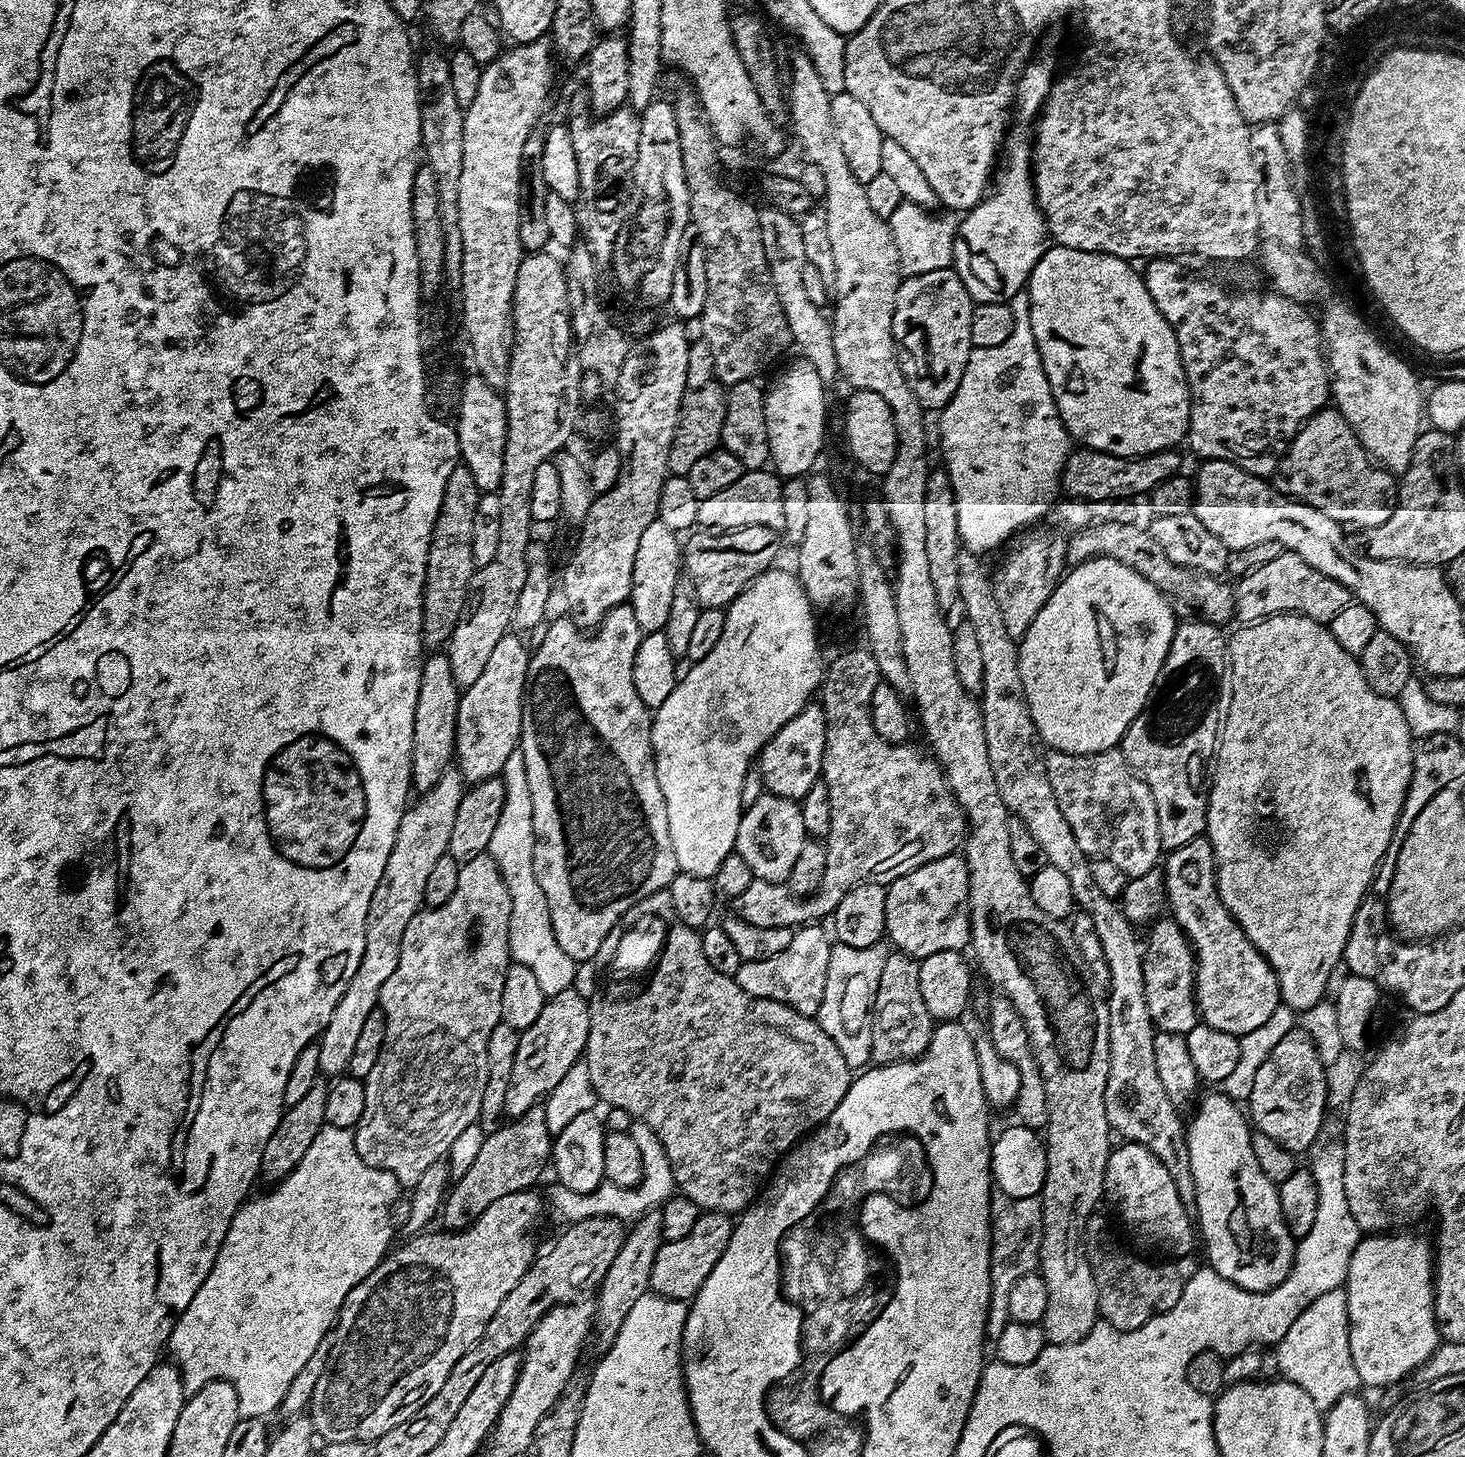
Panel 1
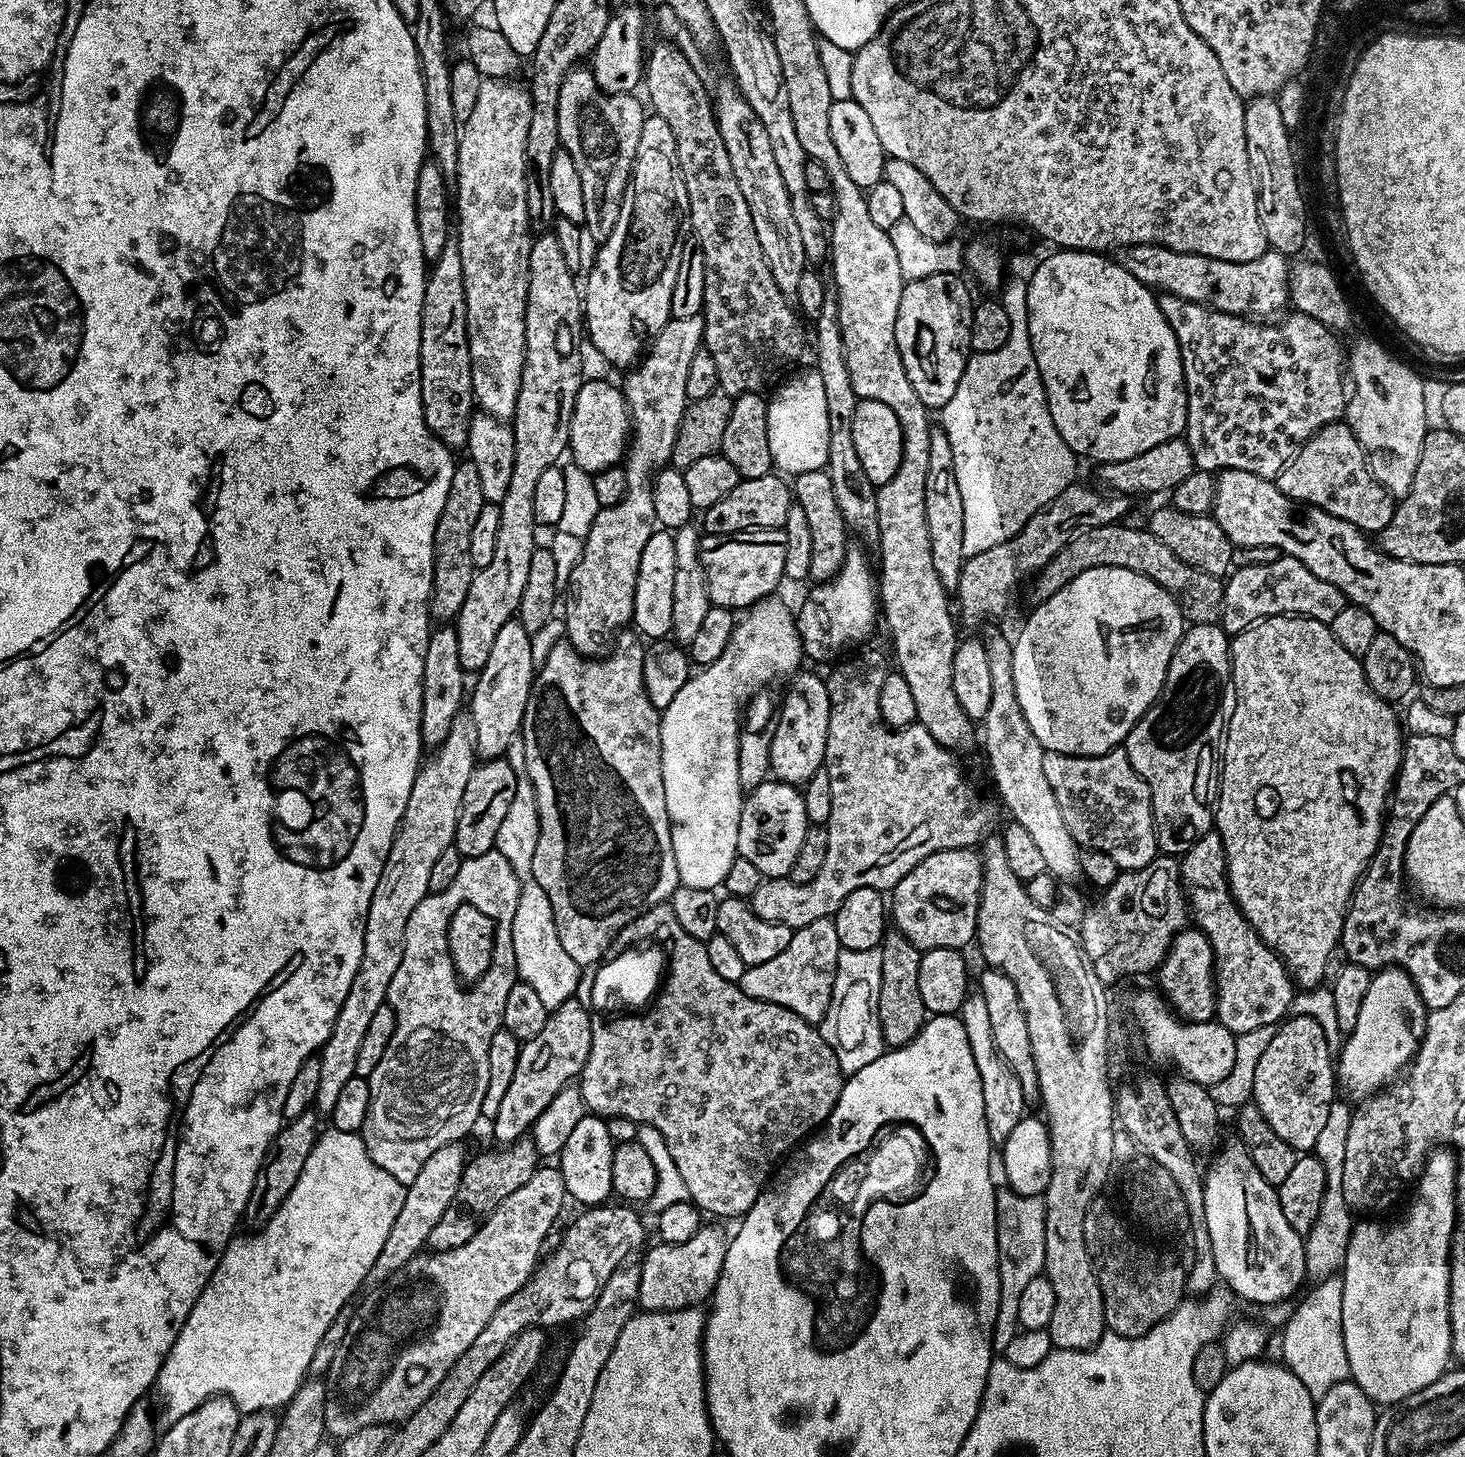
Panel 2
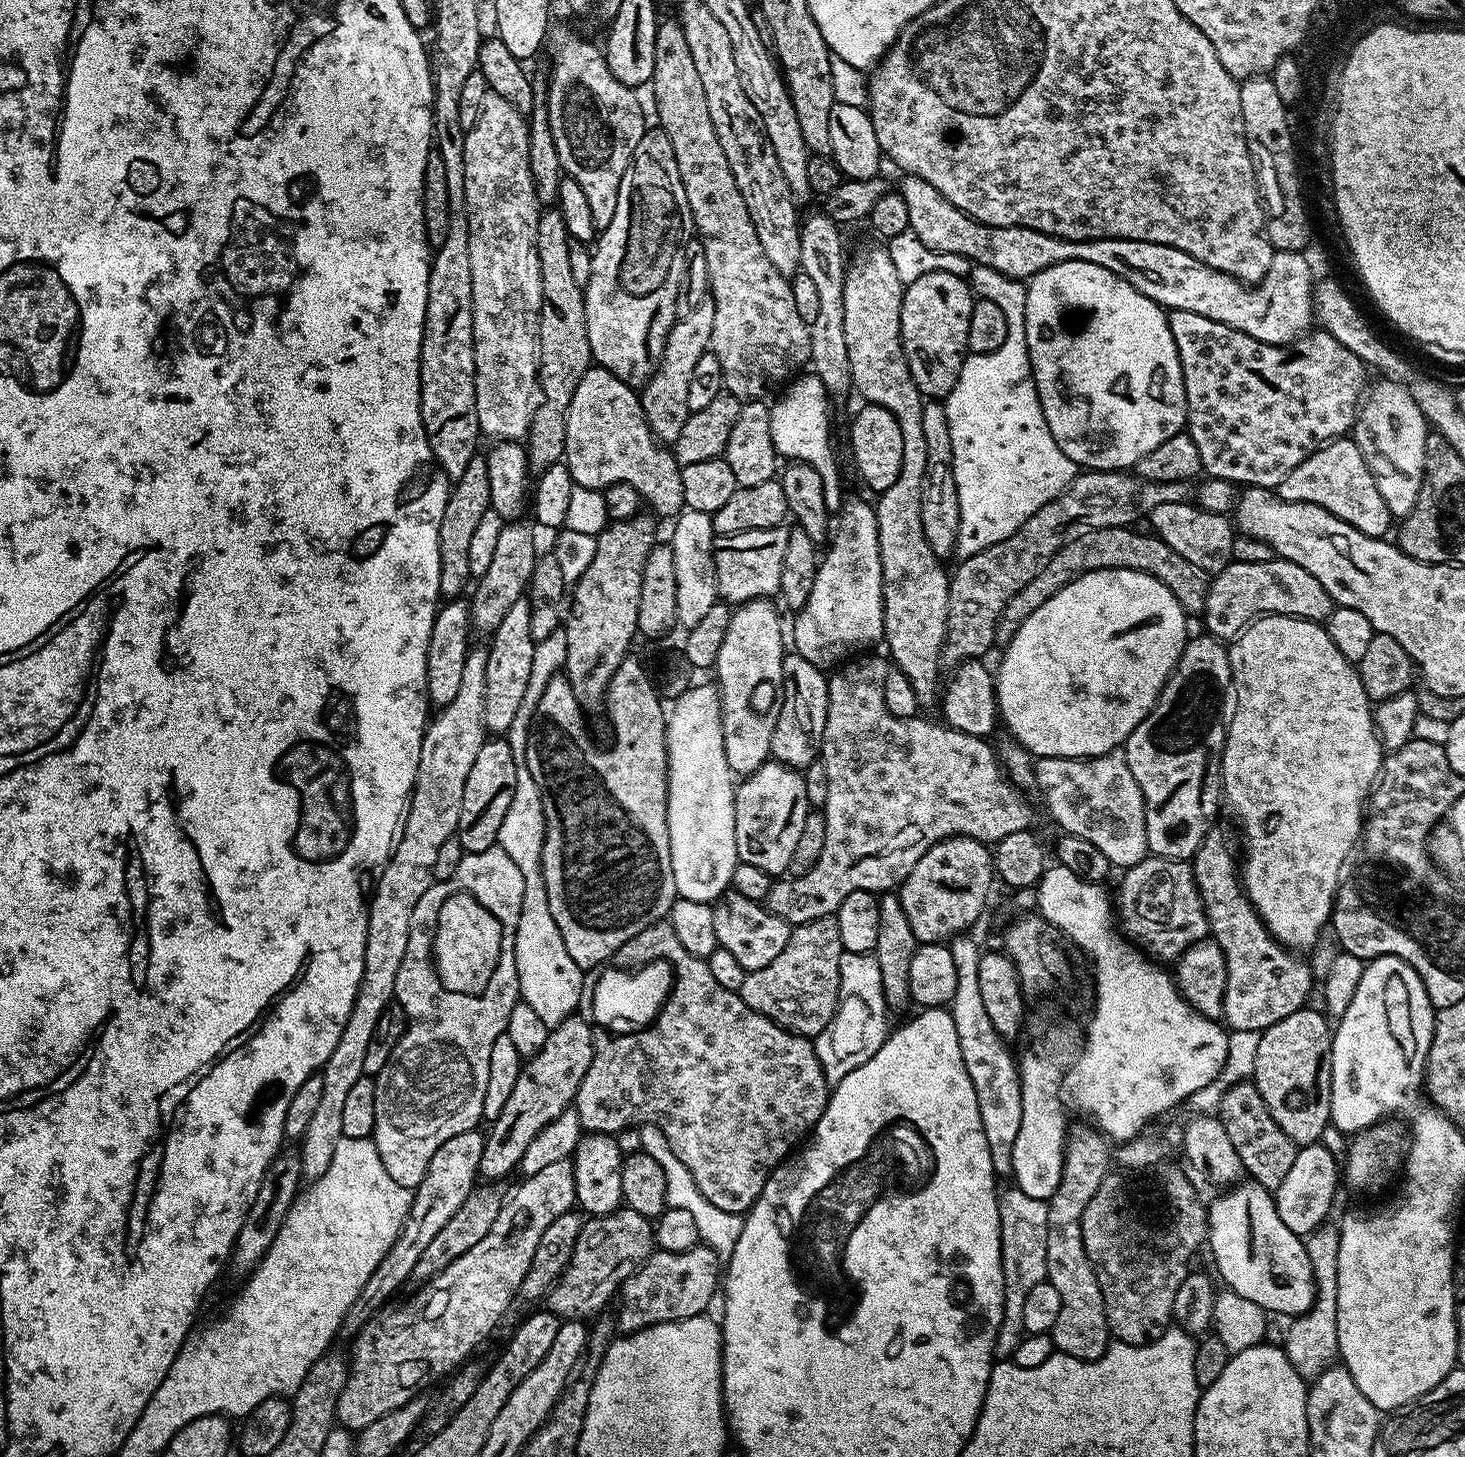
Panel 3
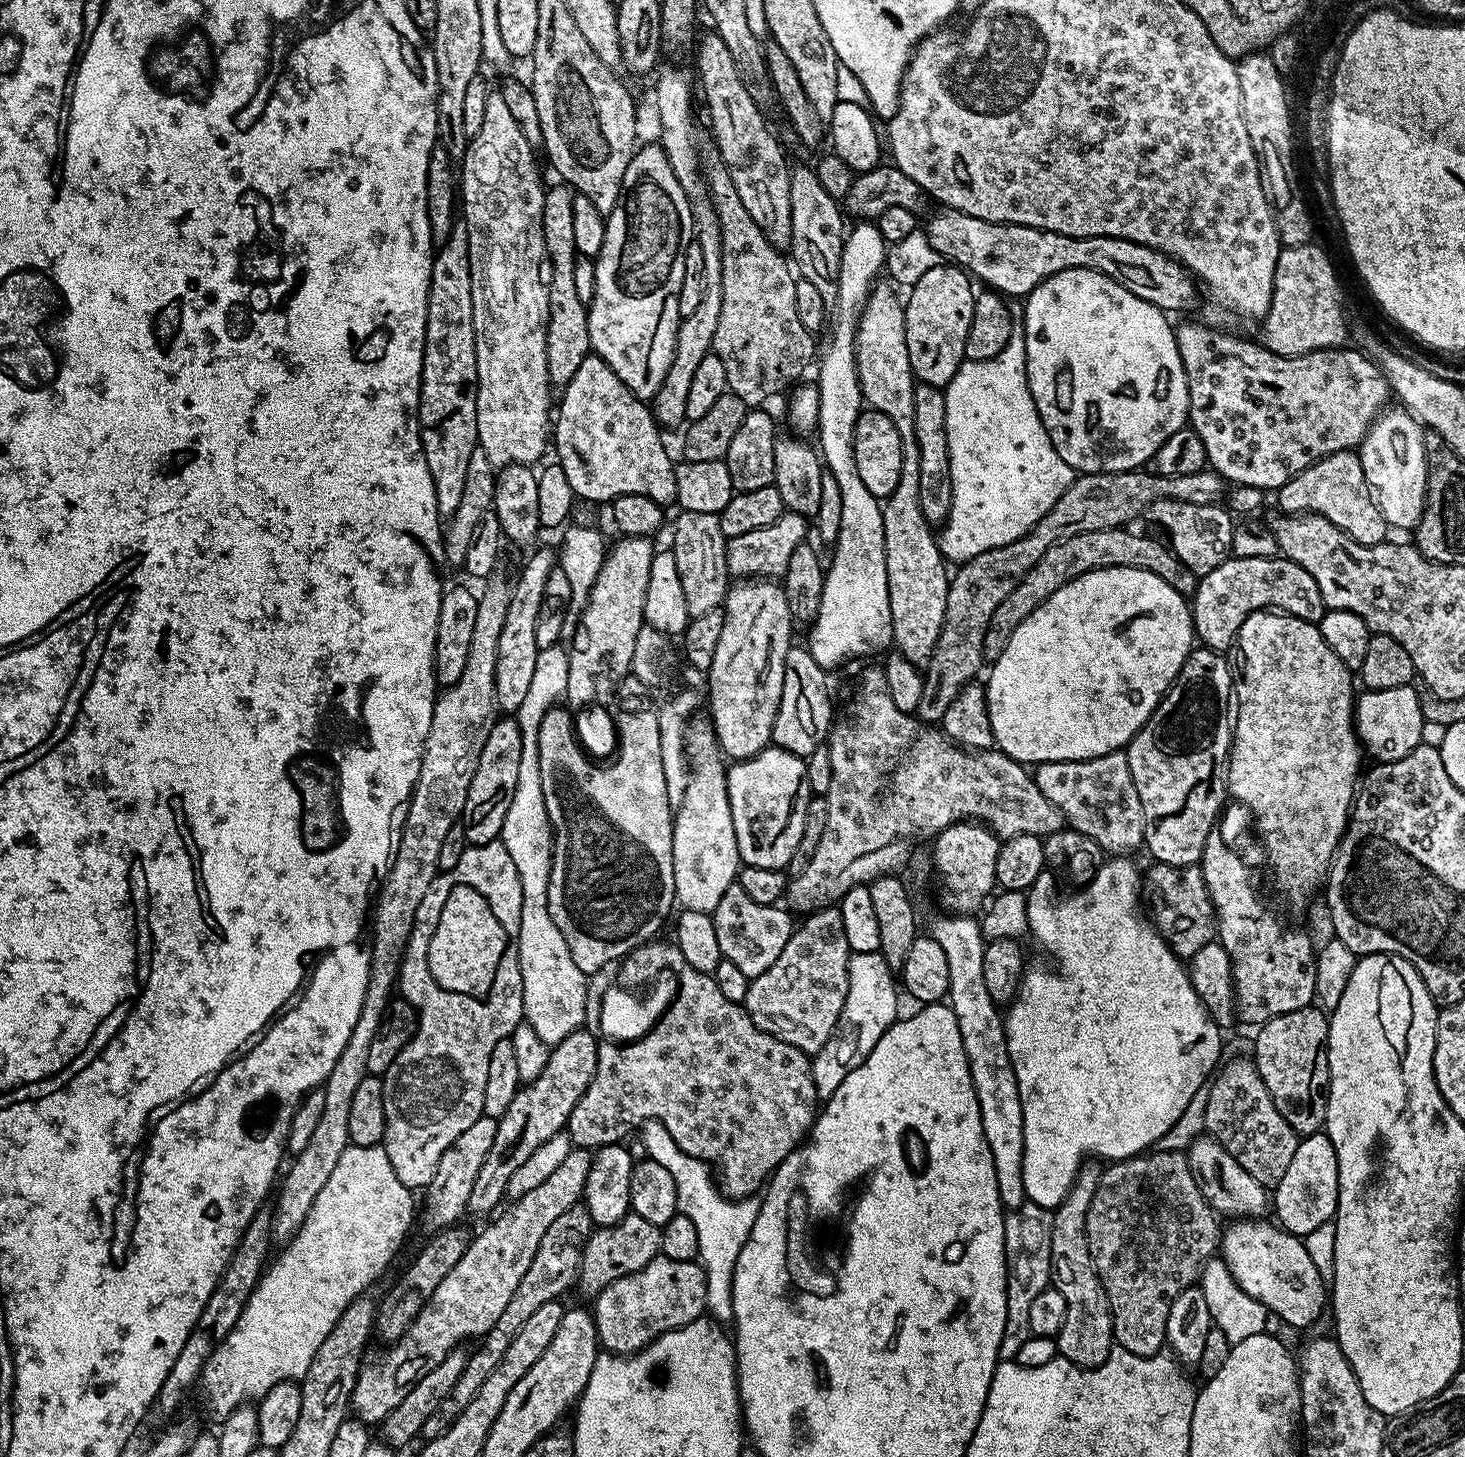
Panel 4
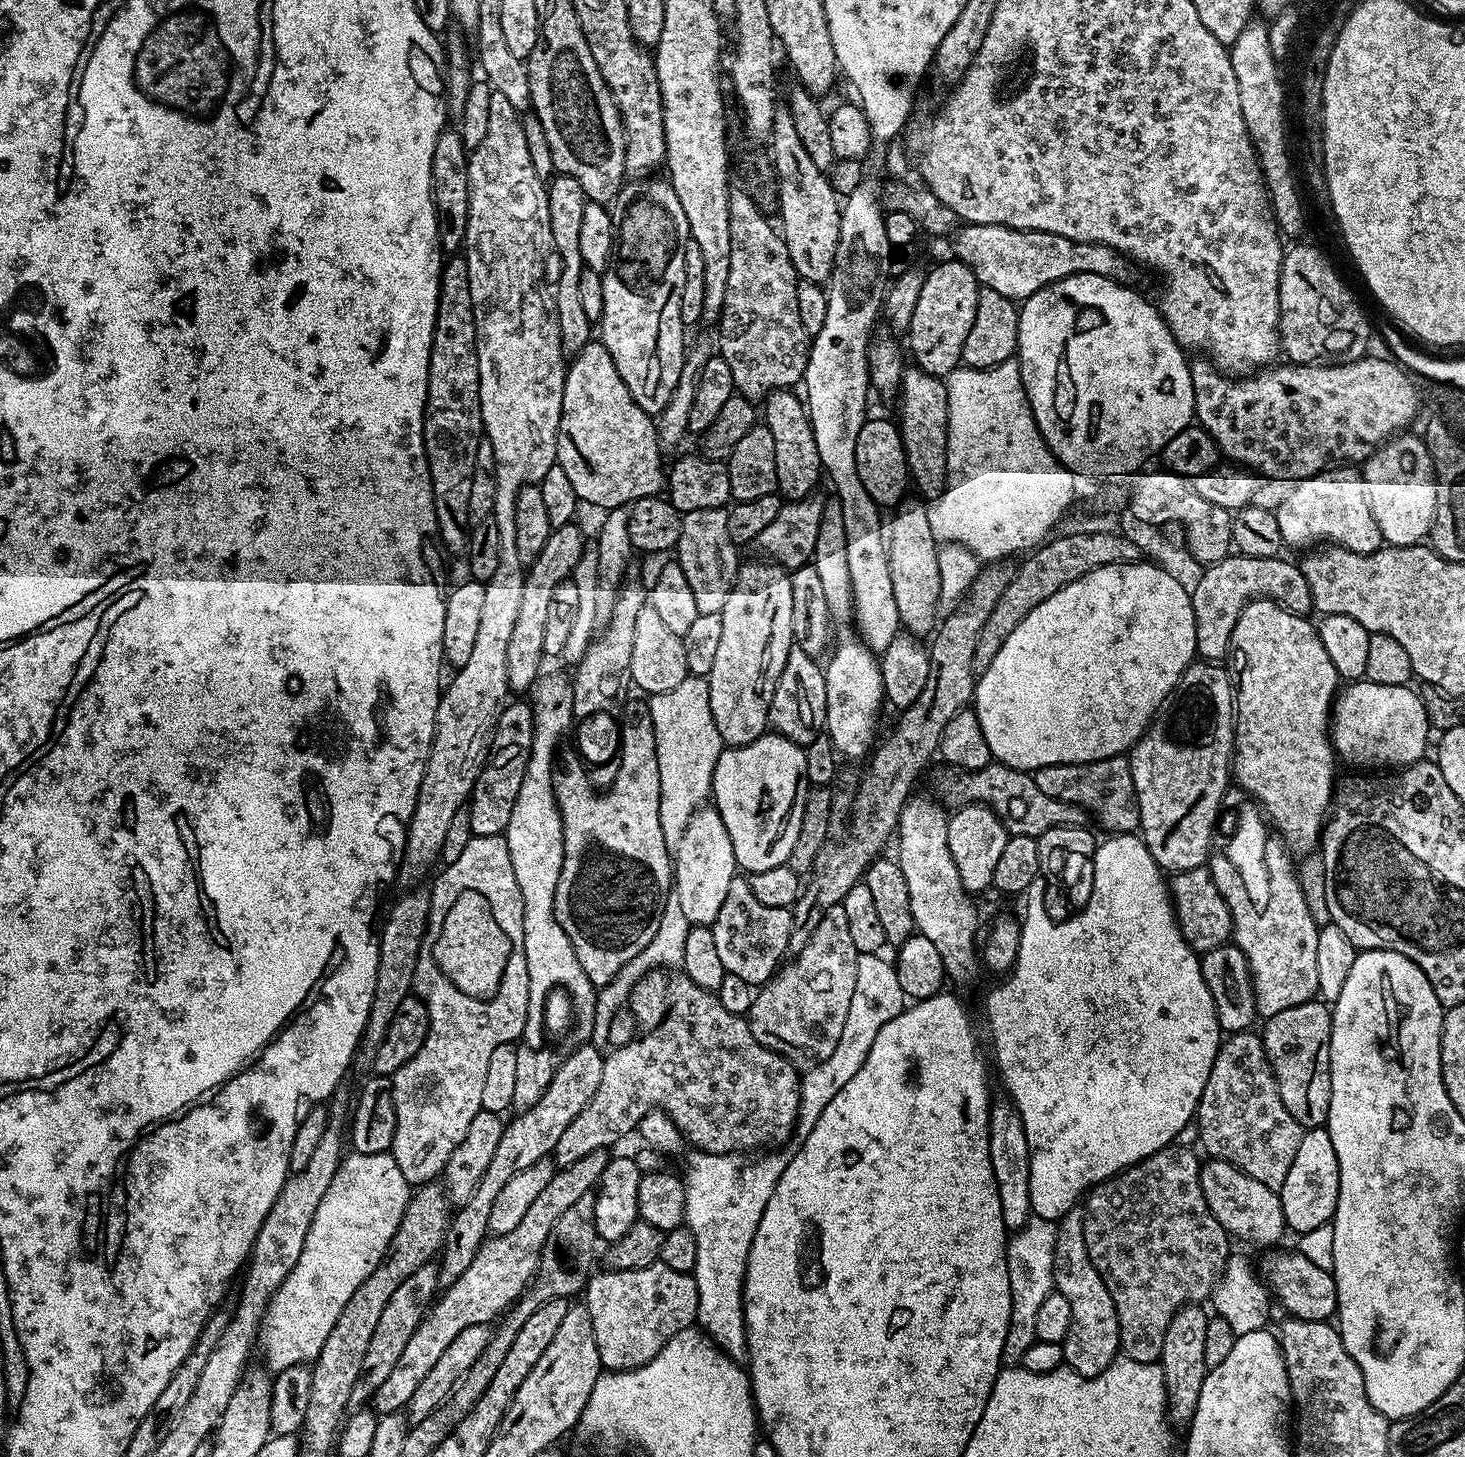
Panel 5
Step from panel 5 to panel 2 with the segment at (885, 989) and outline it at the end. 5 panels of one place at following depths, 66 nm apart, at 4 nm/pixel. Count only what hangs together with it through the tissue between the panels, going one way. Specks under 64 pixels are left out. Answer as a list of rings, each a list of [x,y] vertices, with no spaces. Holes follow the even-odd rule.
[[[879,948],[842,950],[832,988],[832,1001],[818,1027],[824,1040],[834,1050],[840,1071],[851,1074],[870,1066],[886,1051],[884,1035],[878,1022],[878,990],[882,986],[882,954]]]

